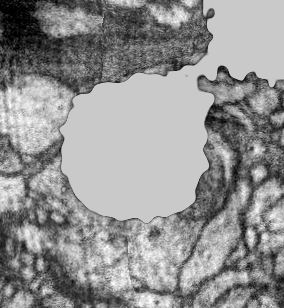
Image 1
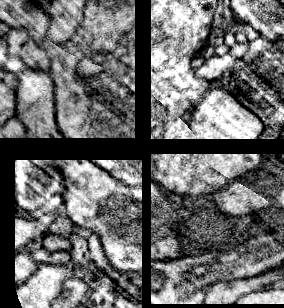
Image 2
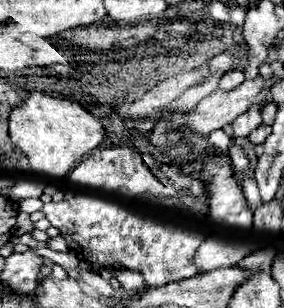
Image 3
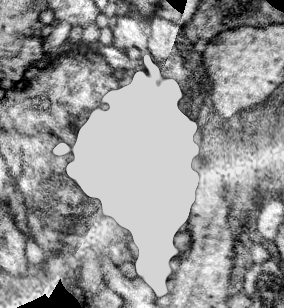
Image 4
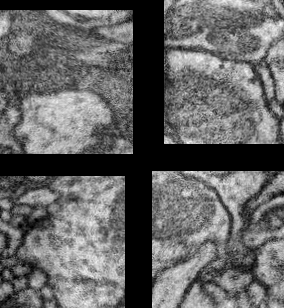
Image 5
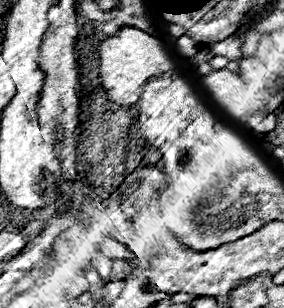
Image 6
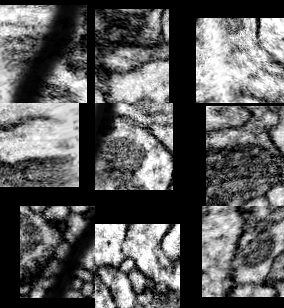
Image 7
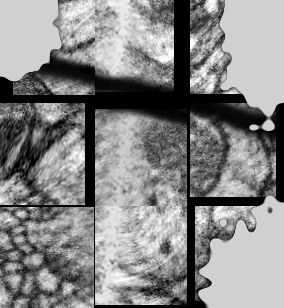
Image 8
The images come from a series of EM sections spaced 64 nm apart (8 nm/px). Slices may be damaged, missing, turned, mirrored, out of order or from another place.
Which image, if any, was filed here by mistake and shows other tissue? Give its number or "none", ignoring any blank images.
none

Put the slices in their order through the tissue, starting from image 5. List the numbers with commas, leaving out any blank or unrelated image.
5, 2, 7, 6, 8, 3, 1, 4

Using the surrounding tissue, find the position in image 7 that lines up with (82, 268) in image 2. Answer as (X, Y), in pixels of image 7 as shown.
(120, 83)

